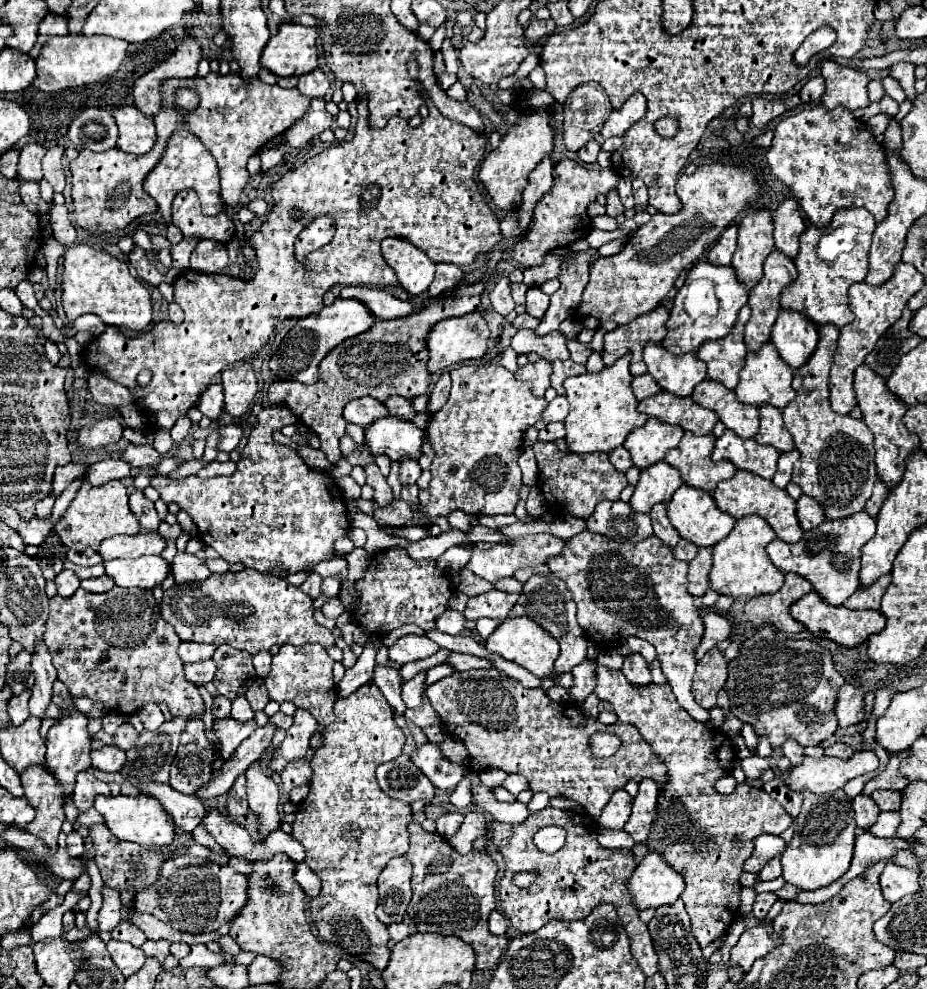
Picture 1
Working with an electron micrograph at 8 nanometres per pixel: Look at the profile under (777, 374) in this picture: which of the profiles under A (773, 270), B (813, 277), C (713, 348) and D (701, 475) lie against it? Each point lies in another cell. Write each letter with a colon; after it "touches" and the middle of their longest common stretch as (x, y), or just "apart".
A: touches (759, 349)
B: apart
C: touches (740, 371)
D: apart

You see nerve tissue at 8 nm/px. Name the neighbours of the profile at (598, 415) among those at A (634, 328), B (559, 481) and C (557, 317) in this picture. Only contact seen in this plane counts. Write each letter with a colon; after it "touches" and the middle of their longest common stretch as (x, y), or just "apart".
A: touches (629, 365)
B: touches (587, 452)
C: apart

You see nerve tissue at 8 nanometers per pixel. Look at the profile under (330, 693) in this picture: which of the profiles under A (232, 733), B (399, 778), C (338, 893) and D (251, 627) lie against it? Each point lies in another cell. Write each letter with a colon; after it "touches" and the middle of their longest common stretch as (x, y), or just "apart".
A: apart
B: apart
C: touches (333, 713)
D: touches (304, 644)

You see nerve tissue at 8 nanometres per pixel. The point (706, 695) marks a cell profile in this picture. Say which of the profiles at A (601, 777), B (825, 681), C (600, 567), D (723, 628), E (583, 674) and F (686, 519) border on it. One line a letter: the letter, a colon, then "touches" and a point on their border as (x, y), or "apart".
A: apart
B: touches (727, 675)
C: touches (691, 691)
D: touches (705, 653)
E: apart
F: apart

